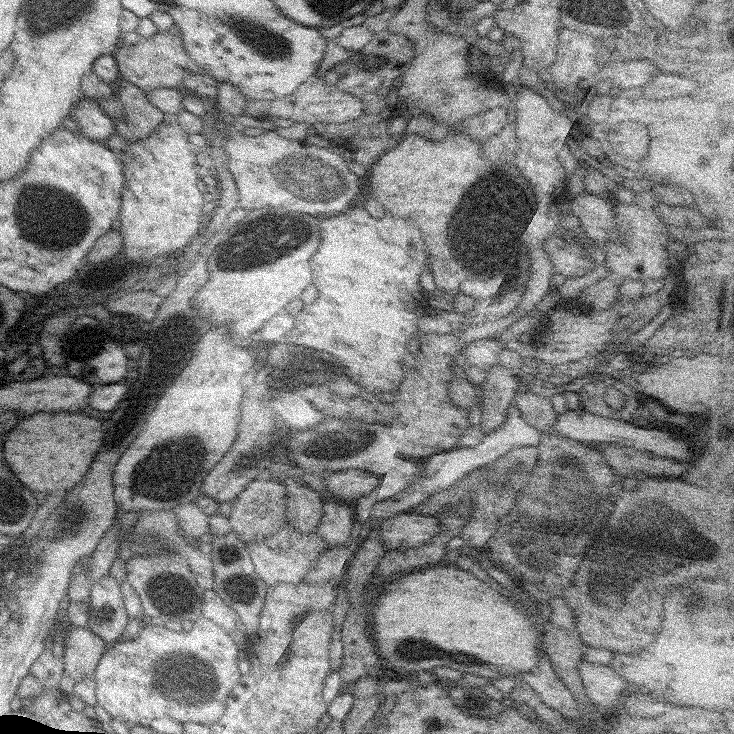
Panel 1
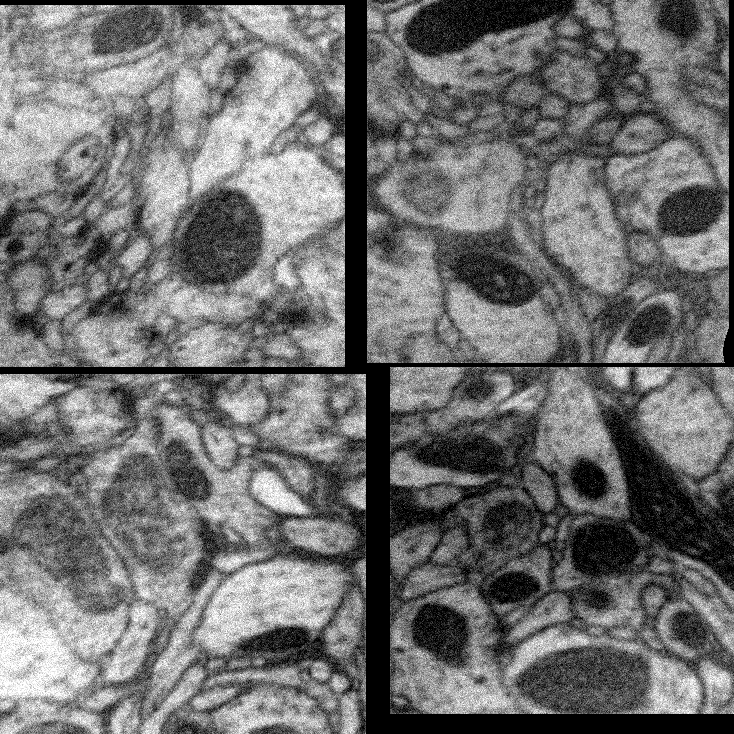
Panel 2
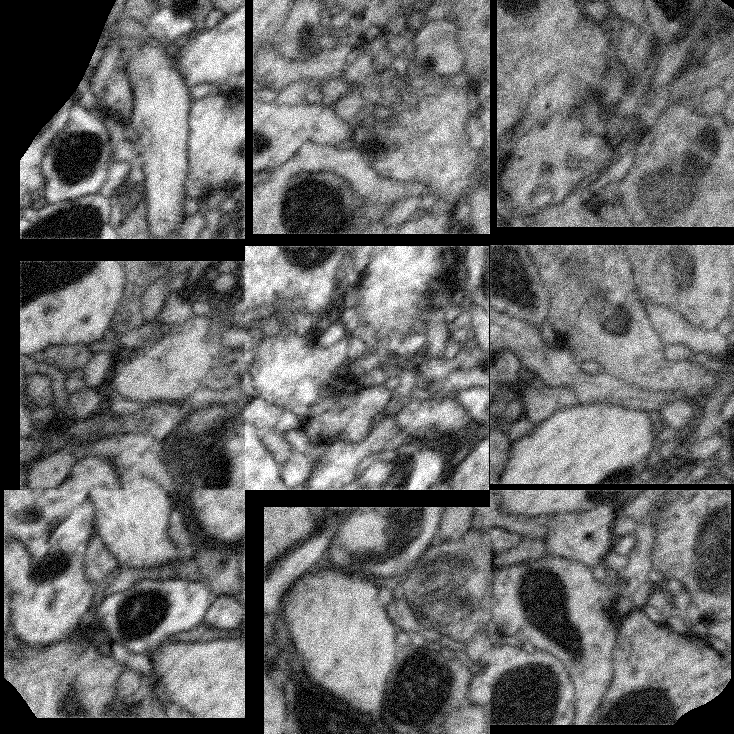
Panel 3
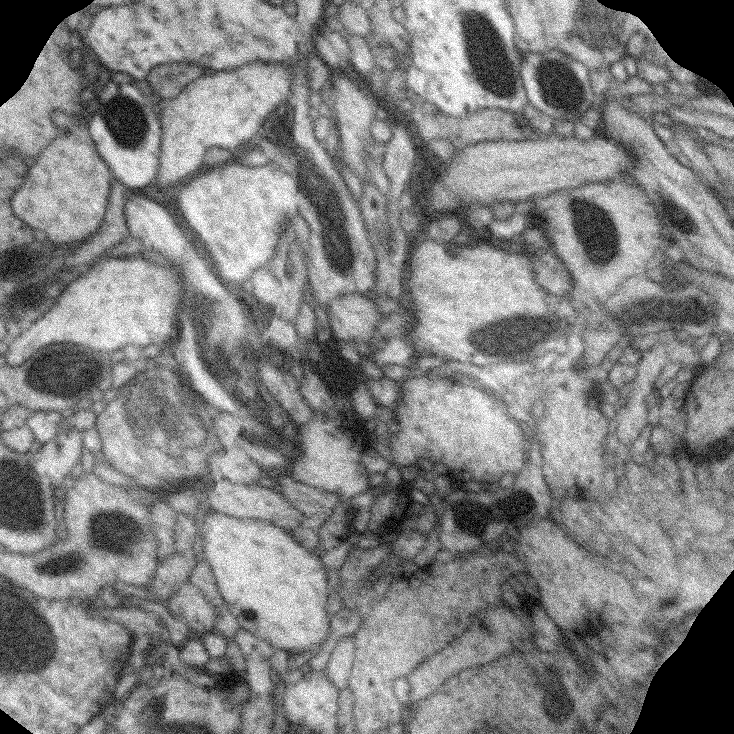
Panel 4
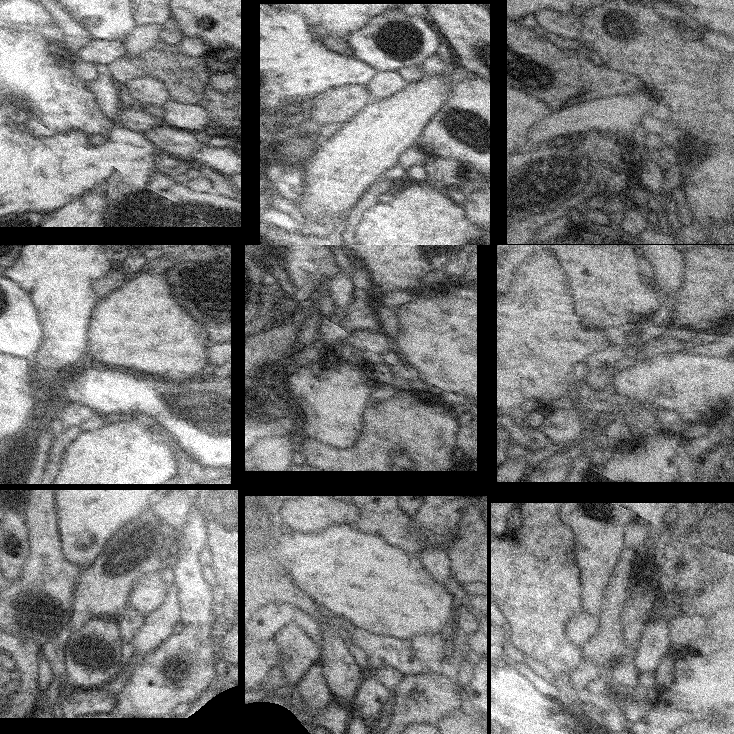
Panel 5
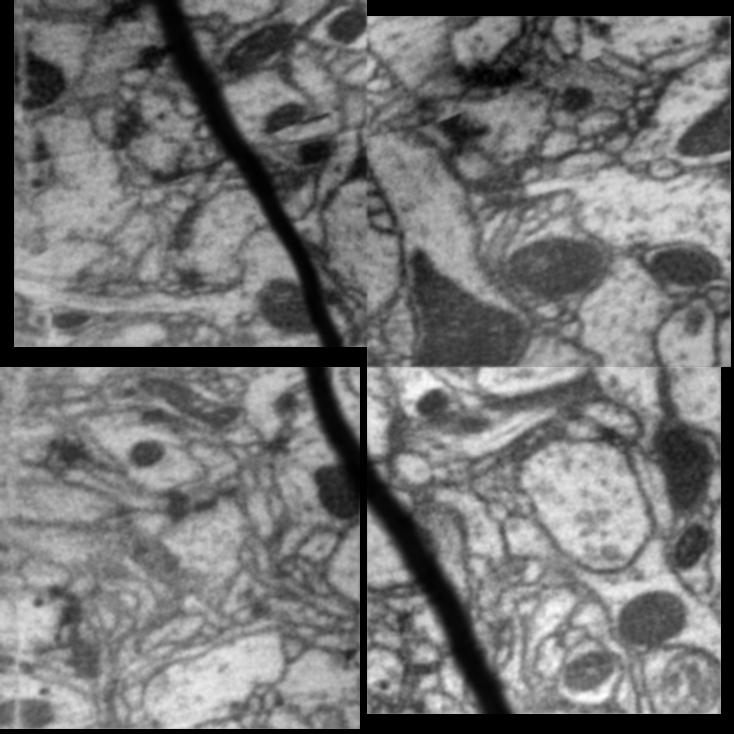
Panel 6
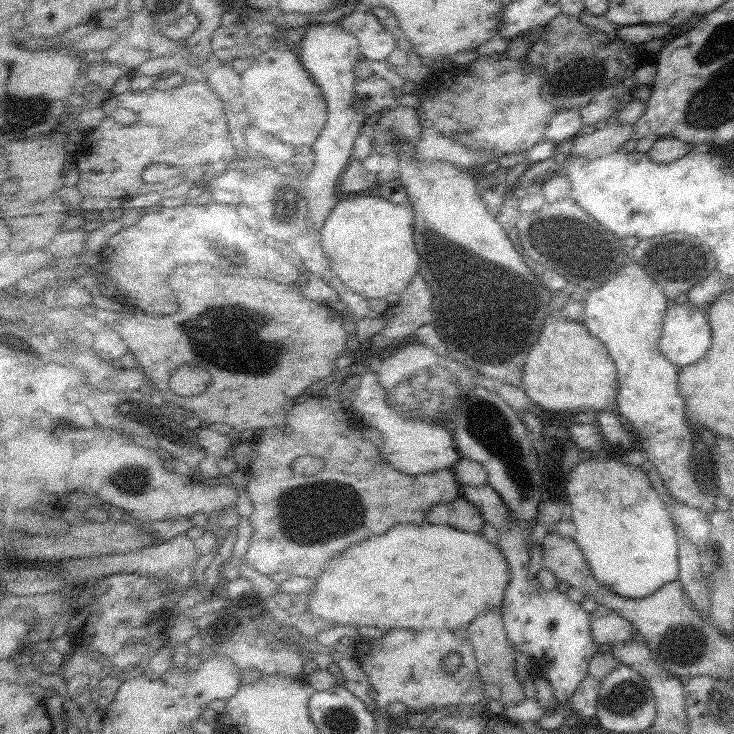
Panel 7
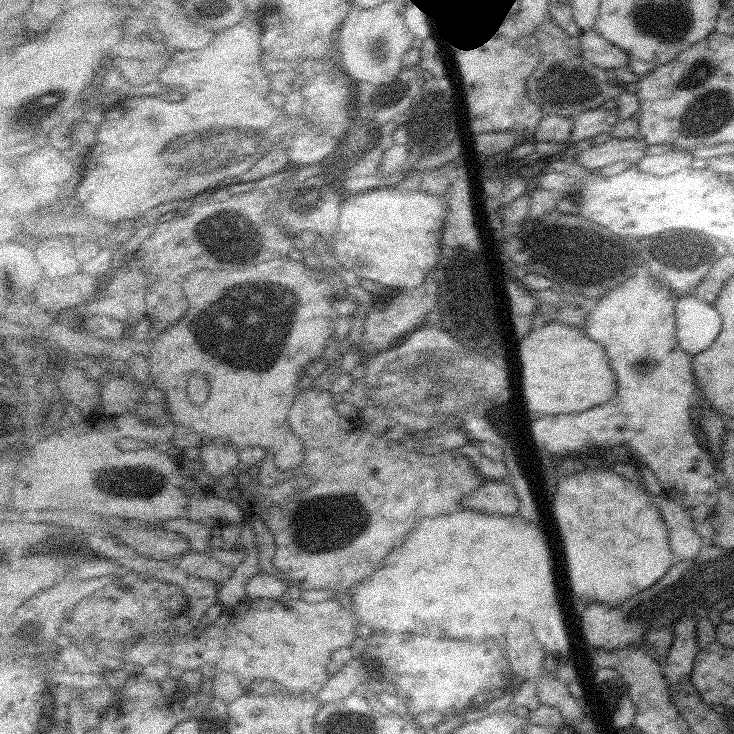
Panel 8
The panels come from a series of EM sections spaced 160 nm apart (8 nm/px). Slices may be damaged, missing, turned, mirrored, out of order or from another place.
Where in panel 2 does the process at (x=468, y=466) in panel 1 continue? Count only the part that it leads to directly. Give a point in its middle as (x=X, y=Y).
(x=269, y=488)

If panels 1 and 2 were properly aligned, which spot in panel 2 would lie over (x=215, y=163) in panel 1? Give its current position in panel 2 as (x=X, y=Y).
(x=519, y=172)

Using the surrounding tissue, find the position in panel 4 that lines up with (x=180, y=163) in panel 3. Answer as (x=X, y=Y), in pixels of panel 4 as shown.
(x=566, y=179)

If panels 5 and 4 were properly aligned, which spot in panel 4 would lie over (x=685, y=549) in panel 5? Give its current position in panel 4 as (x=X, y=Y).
(x=533, y=705)

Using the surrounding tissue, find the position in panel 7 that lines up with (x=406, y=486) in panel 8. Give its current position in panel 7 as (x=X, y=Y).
(x=399, y=491)

